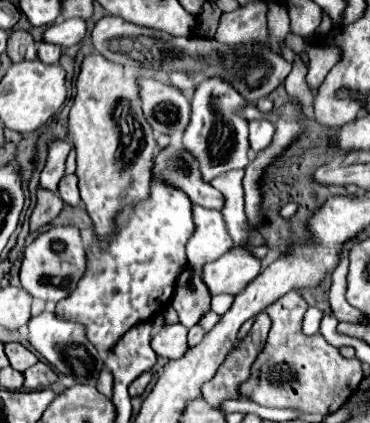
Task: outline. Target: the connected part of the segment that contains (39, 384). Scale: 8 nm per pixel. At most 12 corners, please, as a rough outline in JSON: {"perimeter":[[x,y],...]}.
{"perimeter":[[44,361],[24,371],[26,389],[46,389],[58,381]]}

